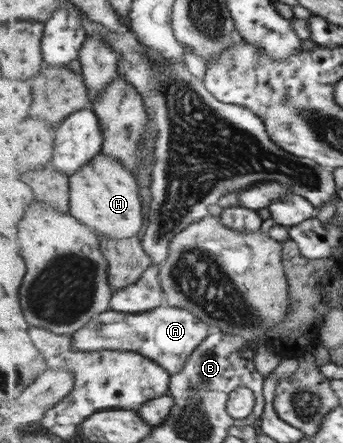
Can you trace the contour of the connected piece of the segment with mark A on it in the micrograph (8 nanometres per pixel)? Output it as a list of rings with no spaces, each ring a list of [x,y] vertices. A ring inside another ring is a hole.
[[[166,305],[144,313],[105,311],[87,323],[87,327],[81,328],[70,337],[73,340],[73,348],[83,352],[119,349],[141,352],[143,356],[169,370],[171,376],[175,376],[211,332],[211,326],[192,312]]]

